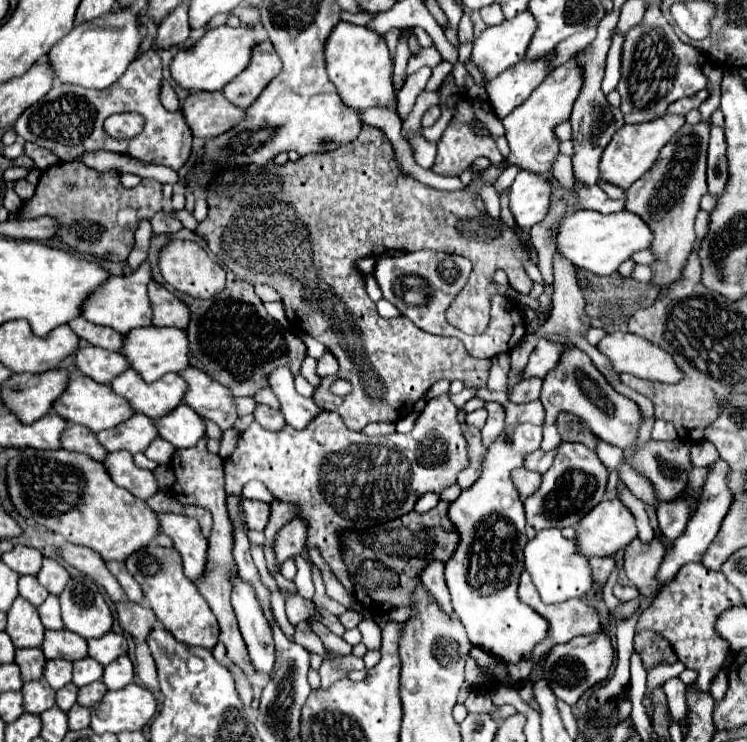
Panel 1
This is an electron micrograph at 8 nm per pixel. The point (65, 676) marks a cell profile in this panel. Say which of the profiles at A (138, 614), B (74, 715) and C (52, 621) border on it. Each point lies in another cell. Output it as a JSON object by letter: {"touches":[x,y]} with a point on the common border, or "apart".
{"A":"apart","B":"apart","C":"apart"}

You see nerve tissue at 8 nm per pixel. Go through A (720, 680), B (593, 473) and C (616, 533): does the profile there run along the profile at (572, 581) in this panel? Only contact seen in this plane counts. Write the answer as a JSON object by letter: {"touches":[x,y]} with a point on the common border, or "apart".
{"A":"apart","B":{"touches":[548,527]},"C":{"touches":[577,551]}}

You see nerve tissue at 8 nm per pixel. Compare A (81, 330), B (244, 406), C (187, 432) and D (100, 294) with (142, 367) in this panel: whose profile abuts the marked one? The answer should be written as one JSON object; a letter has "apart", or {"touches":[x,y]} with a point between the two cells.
{"A":{"touches":[120,342]},"B":"apart","C":"apart","D":{"touches":[136,327]}}

